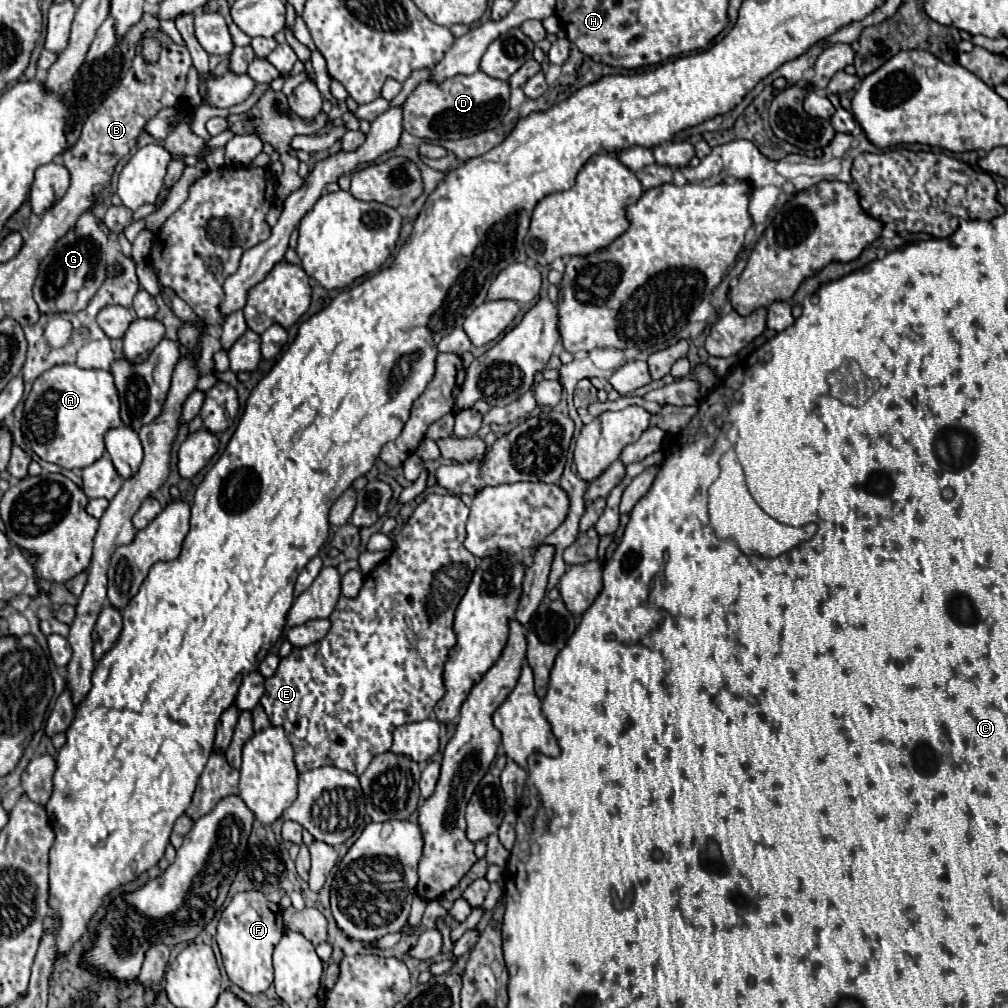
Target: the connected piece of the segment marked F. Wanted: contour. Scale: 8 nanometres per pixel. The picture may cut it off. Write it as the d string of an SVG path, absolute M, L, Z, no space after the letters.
M249 890L249 892L235 894L229 906L221 912L217 924L217 936L215 936L221 950L223 968L229 980L249 994L265 992L273 984L271 954L275 944L281 940L283 932L285 928L283 928L281 910L279 906L271 904L263 892Z

